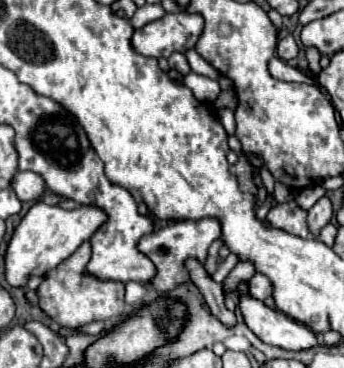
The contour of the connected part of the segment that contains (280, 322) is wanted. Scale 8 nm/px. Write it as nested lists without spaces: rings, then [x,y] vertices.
[[[247,280],[241,282],[235,292],[239,296],[239,308],[245,324],[263,342],[285,350],[305,350],[317,346],[317,336],[309,328],[285,316],[283,312],[269,308],[263,300],[253,298],[249,294]]]

